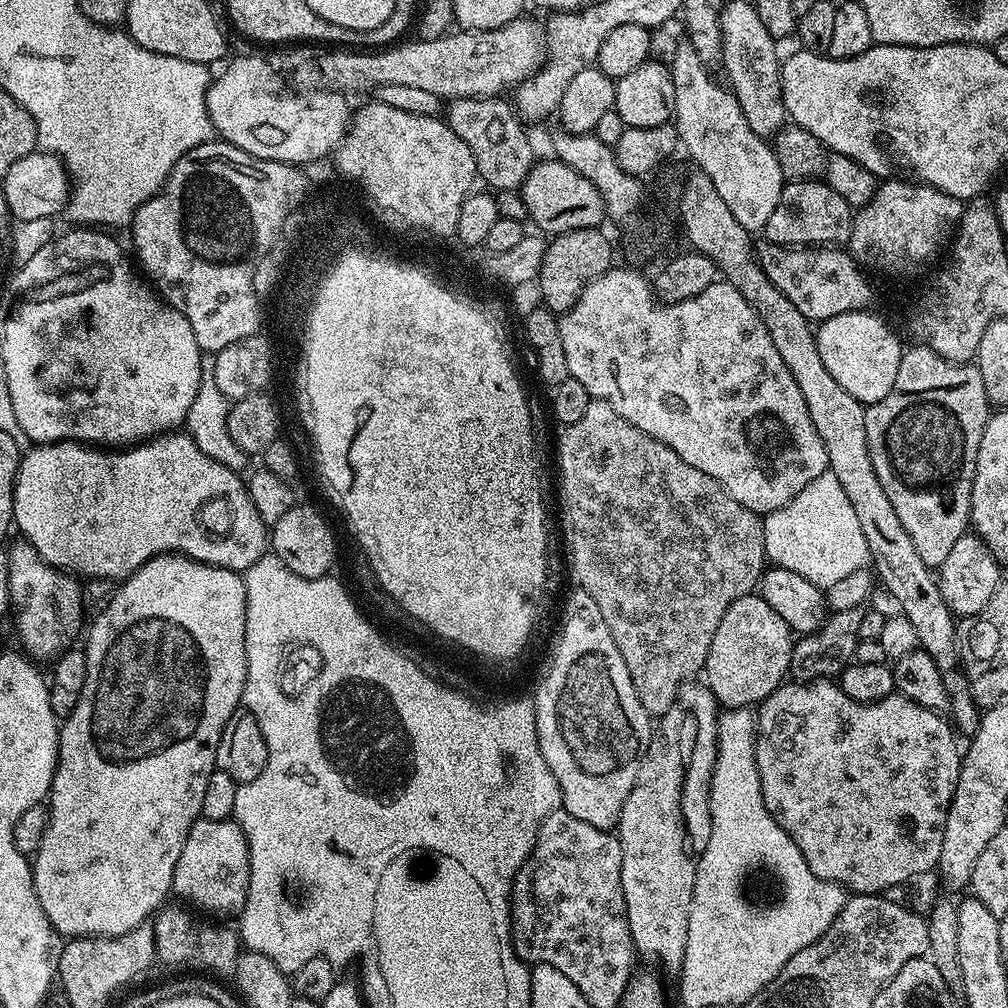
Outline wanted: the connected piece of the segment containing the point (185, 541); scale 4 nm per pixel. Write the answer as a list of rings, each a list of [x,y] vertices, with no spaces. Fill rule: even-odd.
[[[172,430],[167,434],[161,434],[153,439],[145,440],[135,446],[125,447],[123,450],[101,450],[96,446],[85,446],[79,442],[61,442],[59,444],[42,444],[39,446],[32,446],[25,451],[20,458],[20,466],[16,470],[16,485],[12,488],[12,522],[15,531],[20,531],[25,541],[34,546],[34,550],[41,556],[51,568],[59,570],[64,574],[75,574],[77,577],[85,578],[84,576],[97,576],[98,579],[116,580],[115,582],[123,582],[128,577],[133,576],[147,560],[152,560],[156,556],[163,556],[165,554],[179,554],[181,556],[189,556],[191,560],[197,560],[203,564],[212,564],[215,568],[228,568],[231,572],[239,572],[241,574],[248,571],[250,566],[254,566],[254,562],[258,562],[264,557],[270,548],[270,528],[265,524],[264,520],[258,514],[258,510],[254,506],[254,502],[250,498],[245,481],[240,480],[241,473],[234,468],[227,468],[222,462],[218,462],[214,458],[210,458],[206,454],[202,454],[202,450],[198,450],[198,446],[193,442],[192,437],[180,430]]]

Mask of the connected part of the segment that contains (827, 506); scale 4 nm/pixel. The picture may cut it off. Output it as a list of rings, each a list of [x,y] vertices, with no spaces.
[[[824,472],[806,490],[778,510],[767,513],[764,521],[764,554],[775,567],[785,568],[794,574],[802,574],[806,582],[821,590],[850,578],[854,570],[865,567],[870,557],[866,538],[862,538],[862,526],[854,515],[854,506],[846,498],[846,490],[834,478],[832,472]]]

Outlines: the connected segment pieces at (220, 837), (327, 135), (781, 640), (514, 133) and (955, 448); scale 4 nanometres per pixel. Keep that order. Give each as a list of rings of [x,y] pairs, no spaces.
[[[199,819],[192,824],[175,866],[175,895],[212,912],[237,913],[248,899],[249,850],[244,831],[236,821]]]
[[[240,56],[237,60],[230,60],[223,65],[224,73],[209,83],[206,94],[206,110],[210,114],[210,122],[219,139],[246,150],[259,160],[273,160],[297,166],[309,166],[308,164],[314,163],[315,160],[320,160],[323,156],[331,157],[335,153],[350,123],[347,95],[335,90],[304,90],[299,96],[296,92],[287,92],[284,89],[279,74],[262,57]]]
[[[760,595],[738,598],[730,610],[722,614],[722,622],[718,622],[718,630],[714,630],[714,642],[710,642],[702,669],[703,683],[714,694],[717,705],[725,709],[759,705],[785,683],[793,643],[792,629],[775,610],[770,610]]]
[[[471,96],[447,101],[446,123],[454,130],[454,134],[458,134],[458,138],[462,138],[462,142],[466,142],[466,146],[470,146],[477,177],[481,181],[485,180],[489,189],[515,192],[523,185],[534,163],[532,144],[524,133],[525,125],[509,101],[507,104],[504,98],[491,96]]]
[[[923,346],[912,347],[916,348],[905,347],[901,351],[900,362],[898,364],[898,378],[894,378],[892,392],[886,394],[886,398],[869,404],[864,409],[864,417],[866,418],[866,446],[870,450],[870,462],[874,462],[874,474],[878,474],[878,482],[882,482],[882,490],[886,494],[886,498],[890,498],[890,502],[894,505],[894,514],[898,514],[902,526],[906,526],[906,534],[910,534],[910,538],[914,542],[914,550],[918,550],[918,558],[922,558],[922,562],[926,562],[929,568],[936,570],[939,569],[942,562],[946,562],[946,558],[950,555],[954,542],[958,542],[958,538],[965,536],[970,528],[972,491],[974,490],[978,446],[984,437],[984,428],[988,425],[990,401],[986,394],[986,386],[982,382],[982,374],[975,363],[947,360],[929,348]]]

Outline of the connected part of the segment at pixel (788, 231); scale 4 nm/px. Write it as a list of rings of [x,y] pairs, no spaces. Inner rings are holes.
[[[823,179],[788,180],[781,190],[778,206],[766,222],[762,236],[767,243],[783,244],[785,248],[811,248],[813,246],[847,245],[852,233],[854,210],[846,198],[830,190]]]

